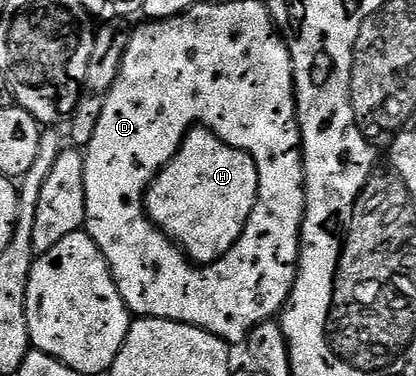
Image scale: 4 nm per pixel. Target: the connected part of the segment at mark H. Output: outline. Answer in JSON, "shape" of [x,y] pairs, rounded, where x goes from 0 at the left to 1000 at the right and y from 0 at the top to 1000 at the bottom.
{"shape":[[[464,340],[442,359],[433,402],[387,447],[375,476],[356,492],[356,513],[346,519],[346,556],[356,564],[356,582],[442,668],[454,697],[495,707],[543,681],[543,670],[553,670],[553,660],[572,649],[601,585],[601,564],[618,521],[620,447],[606,418],[591,402],[543,383],[510,346]]]}

